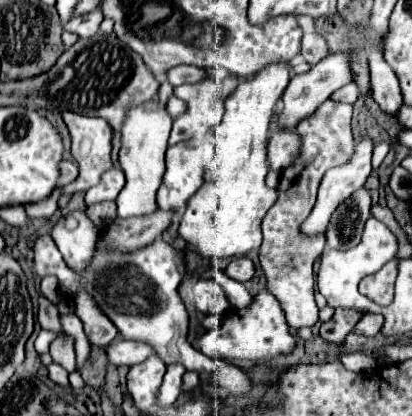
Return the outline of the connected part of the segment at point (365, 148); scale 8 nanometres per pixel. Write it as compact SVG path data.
M364 139L364 141L358 141L356 143L356 153L354 157L350 159L350 163L342 165L342 167L334 167L330 169L322 183L320 183L320 189L318 189L318 201L312 209L312 213L308 215L308 219L300 225L300 233L306 235L306 237L312 237L312 235L326 235L326 229L330 225L330 217L332 213L338 209L338 205L342 205L346 199L350 199L358 189L364 187L366 179L370 177L372 173L372 167L370 167L370 157L372 157L372 141L370 139Z

